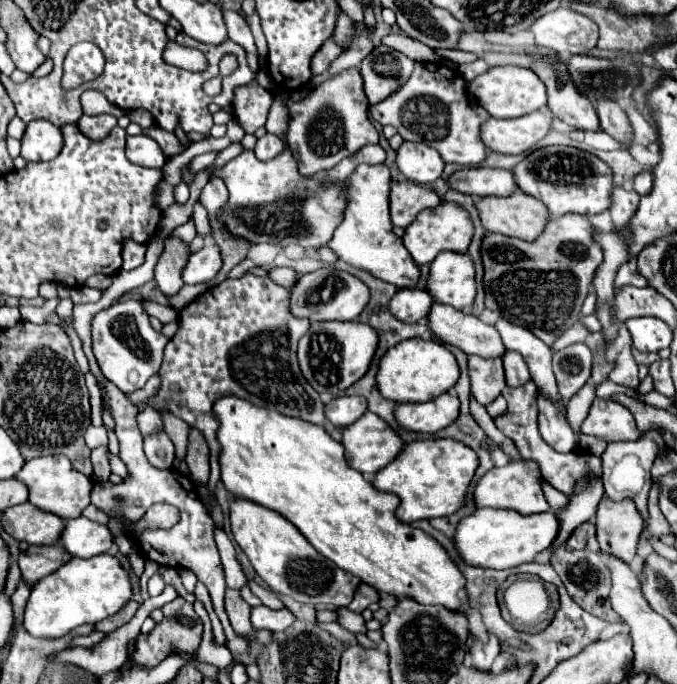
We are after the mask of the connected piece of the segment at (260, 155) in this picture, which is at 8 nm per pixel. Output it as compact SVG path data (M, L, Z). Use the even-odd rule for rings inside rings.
M266 134L266 136L258 138L258 142L254 146L254 154L258 160L270 160L270 158L278 156L282 150L284 150L284 144L274 134Z

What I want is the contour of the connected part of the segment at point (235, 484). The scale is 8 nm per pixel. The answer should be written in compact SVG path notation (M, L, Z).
M236 396L220 398L214 404L214 414L220 420L218 442L222 444L222 482L232 496L248 498L280 512L324 558L358 576L378 592L386 592L396 598L406 596L418 600L418 604L438 604L448 610L464 610L466 602L458 598L458 592L464 590L466 580L444 546L424 530L400 522L396 516L396 508L400 504L398 496L376 490L358 470L352 470L346 460L344 446L336 442L322 426L258 408Z

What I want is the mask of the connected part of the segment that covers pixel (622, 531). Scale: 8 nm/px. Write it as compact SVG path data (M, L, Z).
M604 498L596 512L596 536L600 550L630 564L636 556L638 538L644 530L644 520L634 502L612 502Z

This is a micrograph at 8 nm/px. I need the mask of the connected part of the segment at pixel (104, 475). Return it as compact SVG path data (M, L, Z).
M106 446L92 450L92 466L94 466L94 480L108 482L110 462L108 462L108 448Z

